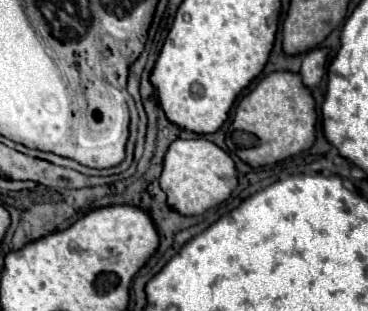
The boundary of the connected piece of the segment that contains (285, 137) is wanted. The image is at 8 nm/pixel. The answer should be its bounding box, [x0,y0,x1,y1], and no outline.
[225,73,315,167]

